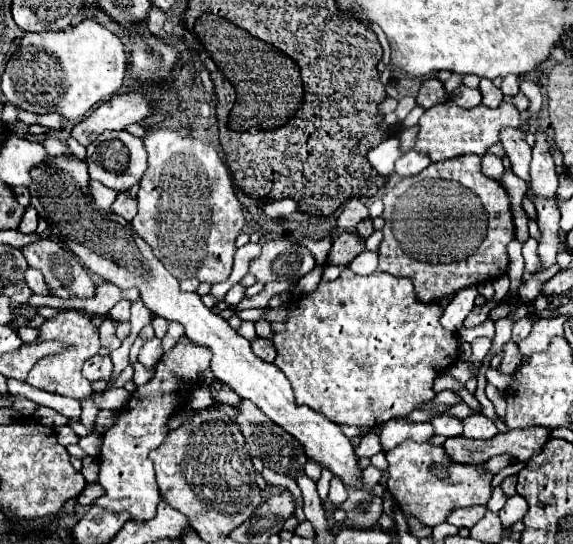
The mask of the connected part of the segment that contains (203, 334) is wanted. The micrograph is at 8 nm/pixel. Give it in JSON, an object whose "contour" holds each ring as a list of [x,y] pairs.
{"contour":[[[54,157],[48,165],[40,165],[32,169],[32,183],[28,189],[32,195],[30,199],[32,207],[38,211],[42,219],[48,221],[52,233],[58,231],[58,235],[80,257],[80,263],[88,271],[104,277],[106,281],[118,285],[120,289],[136,287],[140,291],[142,303],[152,313],[182,323],[188,339],[212,349],[214,357],[210,369],[218,381],[226,383],[240,397],[250,399],[276,425],[280,425],[284,431],[294,435],[304,445],[308,457],[318,461],[322,467],[330,467],[330,471],[336,477],[340,477],[344,485],[350,487],[360,485],[362,471],[358,469],[358,457],[354,455],[354,447],[350,439],[342,435],[336,423],[326,419],[322,413],[296,405],[290,381],[276,365],[258,359],[252,353],[250,341],[238,335],[222,315],[212,313],[200,301],[198,293],[182,291],[178,279],[166,271],[166,267],[154,257],[150,245],[138,233],[134,233],[132,225],[126,219],[110,211],[100,211],[90,203],[92,197],[88,193],[88,171],[84,161],[74,157],[72,159]]]}

